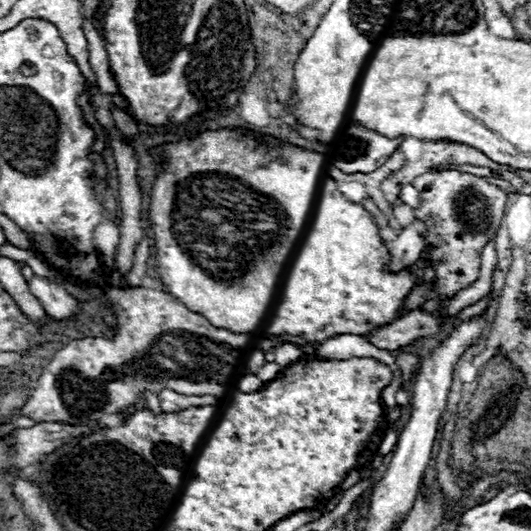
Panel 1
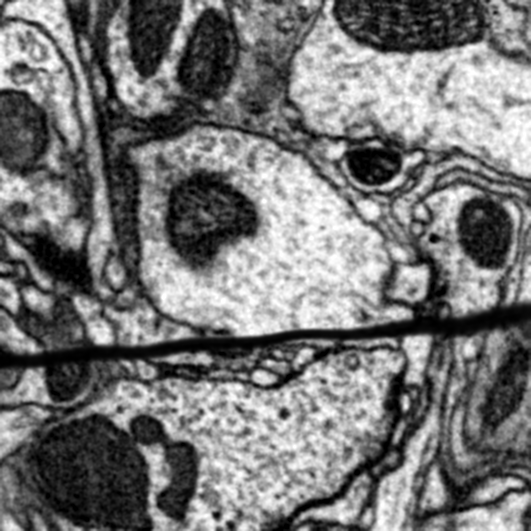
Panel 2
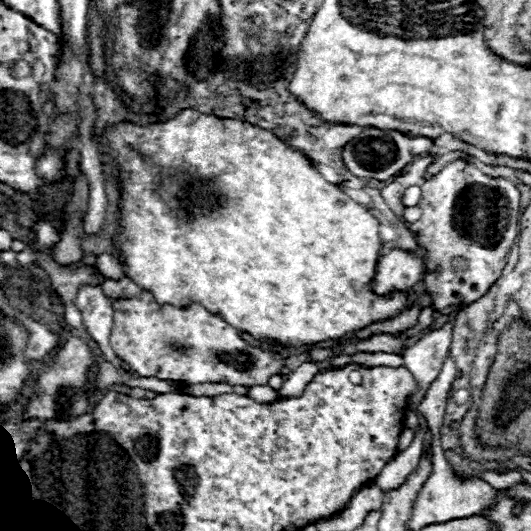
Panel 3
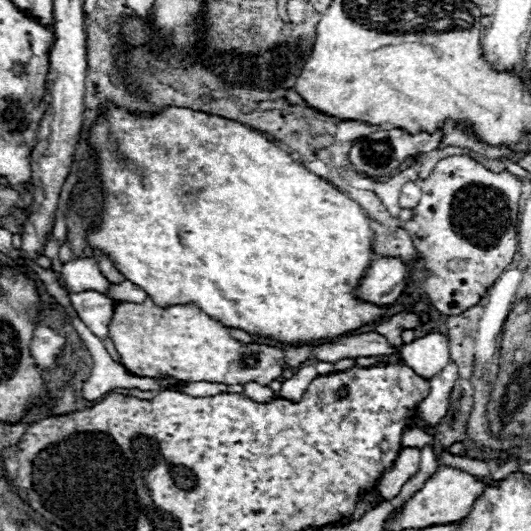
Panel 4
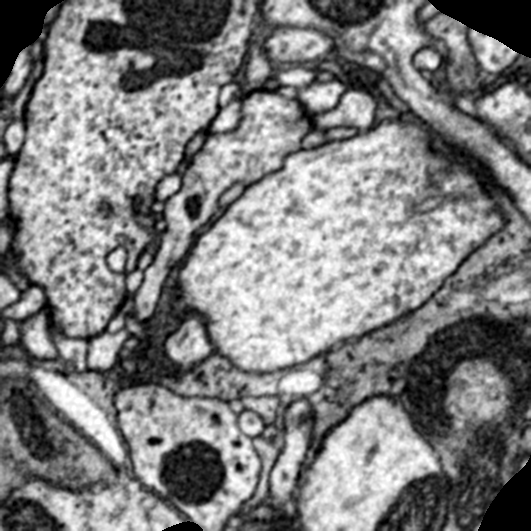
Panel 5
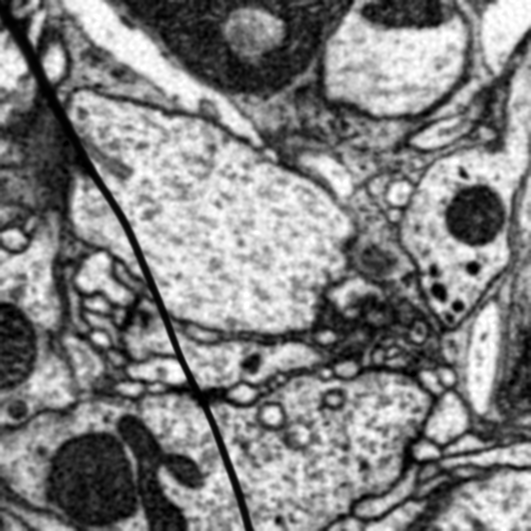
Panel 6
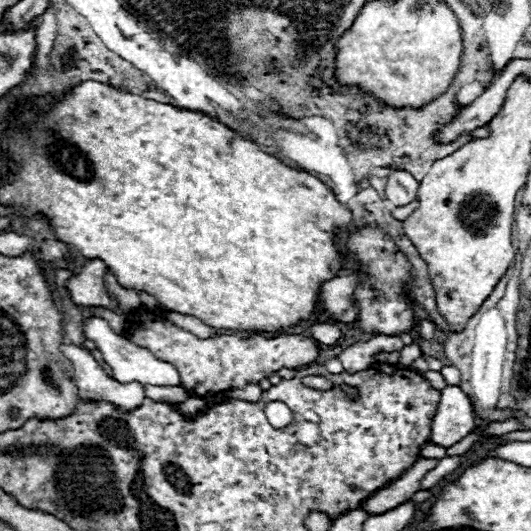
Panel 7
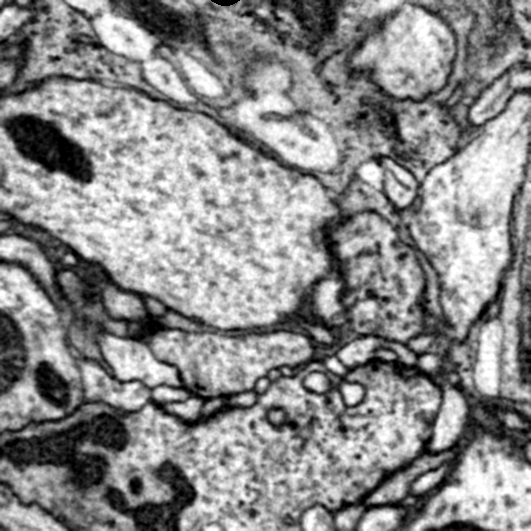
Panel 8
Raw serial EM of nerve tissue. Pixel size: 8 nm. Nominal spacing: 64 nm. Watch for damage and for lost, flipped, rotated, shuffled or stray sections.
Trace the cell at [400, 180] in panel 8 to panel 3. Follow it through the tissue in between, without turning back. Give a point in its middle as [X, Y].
[413, 195]

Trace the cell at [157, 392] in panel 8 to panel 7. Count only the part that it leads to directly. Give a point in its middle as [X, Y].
[175, 395]

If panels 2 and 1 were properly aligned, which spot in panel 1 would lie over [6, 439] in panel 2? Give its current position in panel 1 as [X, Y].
[17, 455]

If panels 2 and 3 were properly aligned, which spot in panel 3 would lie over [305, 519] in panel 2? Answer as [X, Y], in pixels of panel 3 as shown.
[307, 530]

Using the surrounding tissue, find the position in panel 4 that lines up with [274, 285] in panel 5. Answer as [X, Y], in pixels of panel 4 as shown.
[277, 248]

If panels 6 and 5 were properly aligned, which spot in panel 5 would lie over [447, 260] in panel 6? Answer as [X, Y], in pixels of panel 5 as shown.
[171, 425]

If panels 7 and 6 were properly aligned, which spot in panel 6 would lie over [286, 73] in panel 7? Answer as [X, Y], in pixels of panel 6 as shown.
[280, 76]

